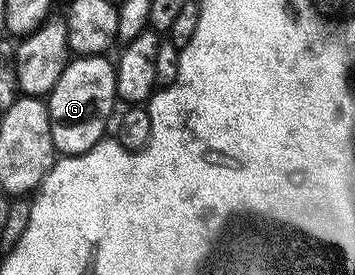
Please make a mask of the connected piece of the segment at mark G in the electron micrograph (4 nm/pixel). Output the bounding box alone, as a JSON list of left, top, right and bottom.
[46,54,118,156]

